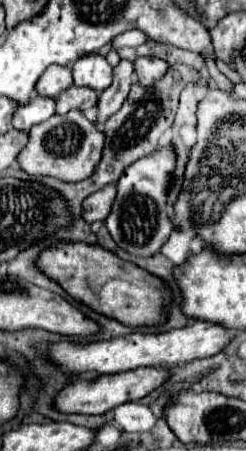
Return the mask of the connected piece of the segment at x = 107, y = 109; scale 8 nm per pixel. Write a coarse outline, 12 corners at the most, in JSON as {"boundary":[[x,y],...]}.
{"boundary":[[133,64],[113,68],[111,86],[99,94],[97,122],[105,122],[125,102]]}

